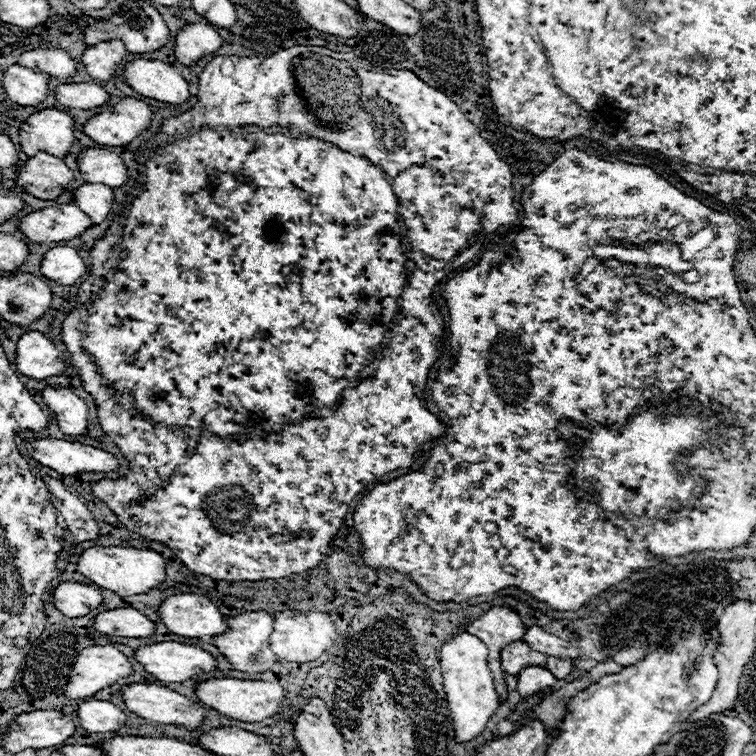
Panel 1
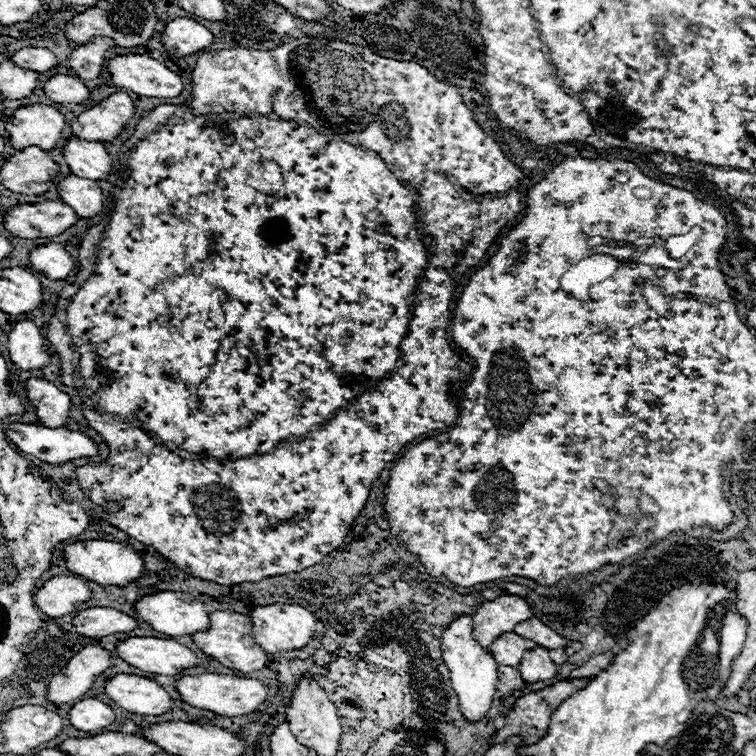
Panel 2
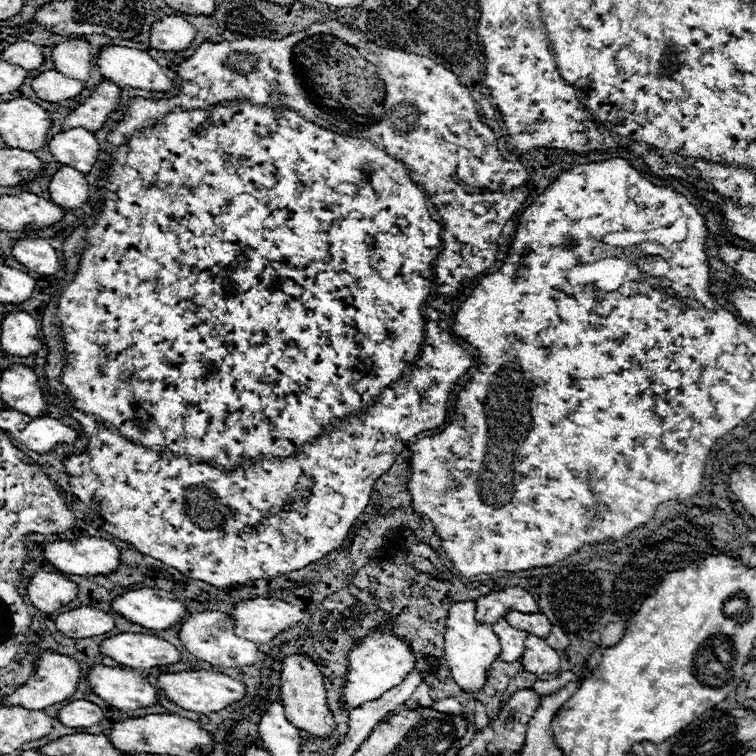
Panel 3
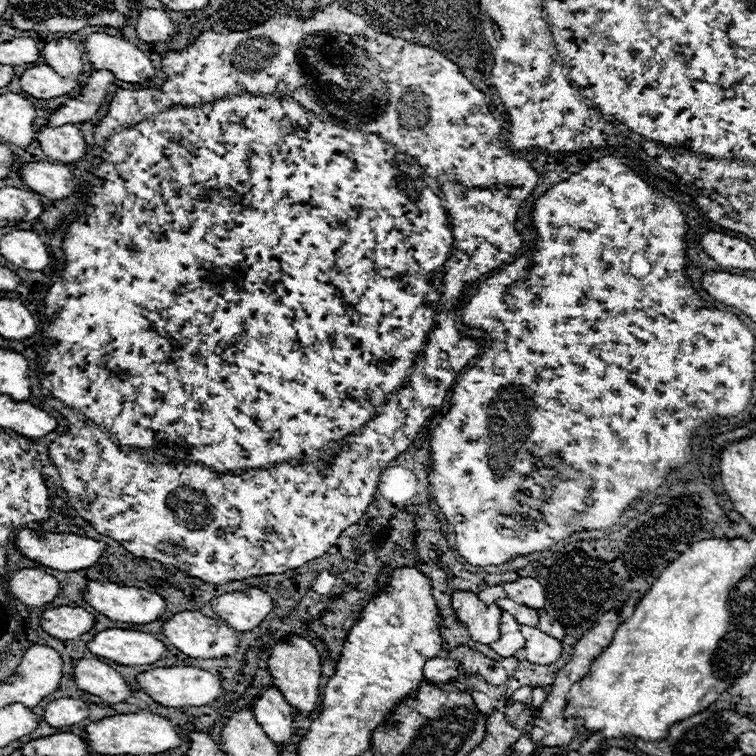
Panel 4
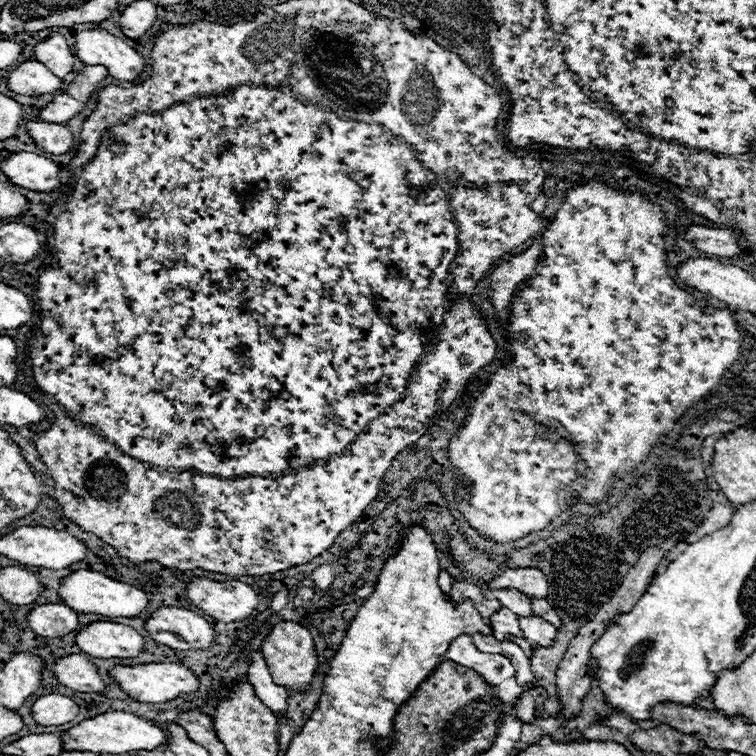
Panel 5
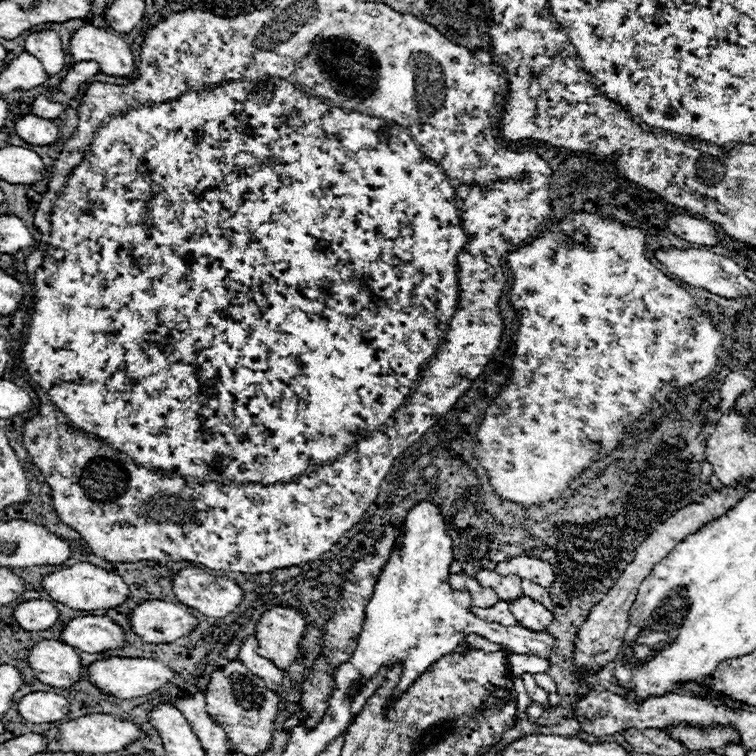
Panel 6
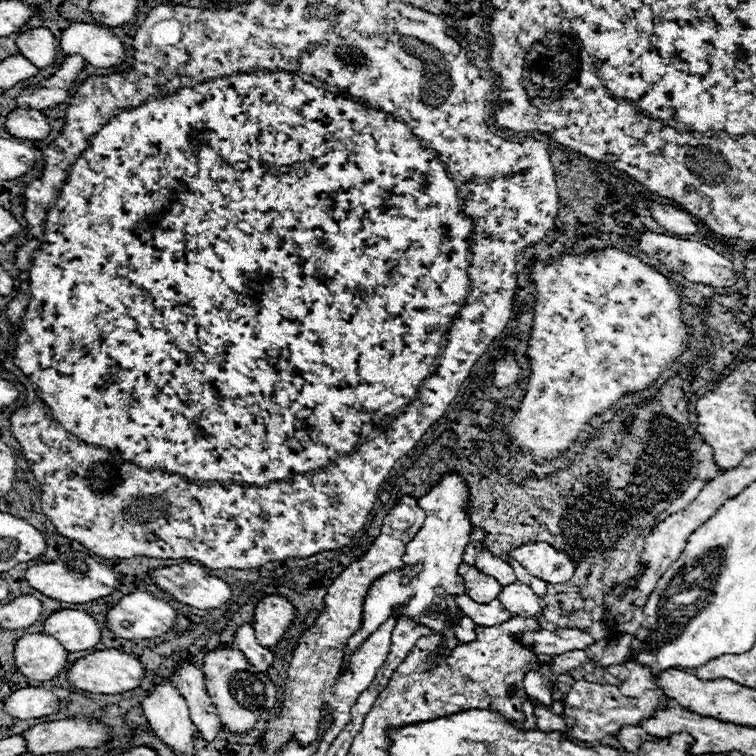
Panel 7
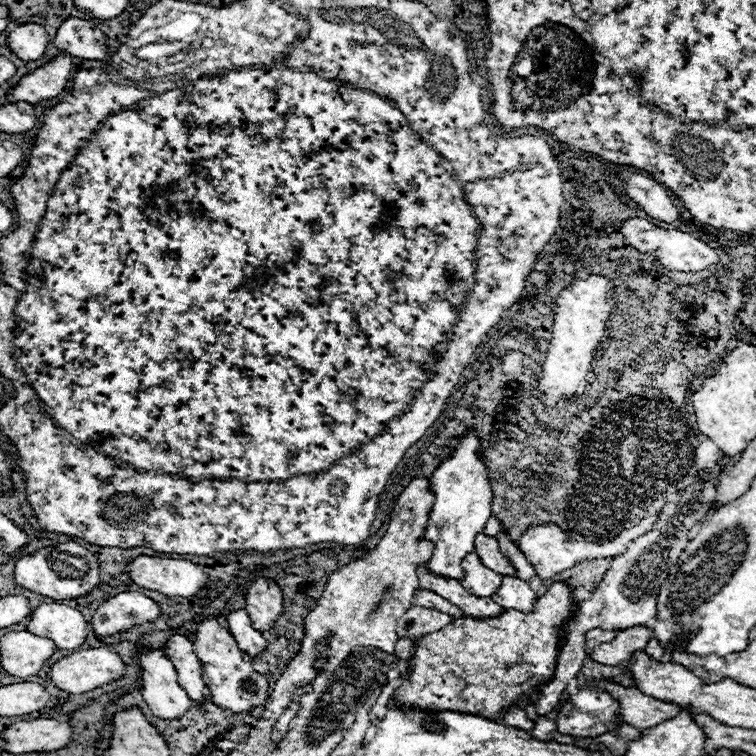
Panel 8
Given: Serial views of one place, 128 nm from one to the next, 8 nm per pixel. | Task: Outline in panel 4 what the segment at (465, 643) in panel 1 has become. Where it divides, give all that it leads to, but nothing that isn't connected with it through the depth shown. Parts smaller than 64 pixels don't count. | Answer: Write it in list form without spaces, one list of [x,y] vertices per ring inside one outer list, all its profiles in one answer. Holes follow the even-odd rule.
[[[454,592],[452,594],[452,610],[456,620],[468,630],[470,638],[480,644],[492,644],[500,638],[500,614],[502,610],[494,606],[486,606],[472,592]]]

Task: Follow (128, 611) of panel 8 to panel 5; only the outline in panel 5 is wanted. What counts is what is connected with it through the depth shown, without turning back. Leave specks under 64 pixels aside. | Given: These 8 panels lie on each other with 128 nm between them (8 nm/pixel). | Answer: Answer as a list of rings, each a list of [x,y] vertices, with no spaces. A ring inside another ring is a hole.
[[[164,606],[146,622],[150,638],[174,650],[208,650],[214,644],[214,628],[196,612]]]

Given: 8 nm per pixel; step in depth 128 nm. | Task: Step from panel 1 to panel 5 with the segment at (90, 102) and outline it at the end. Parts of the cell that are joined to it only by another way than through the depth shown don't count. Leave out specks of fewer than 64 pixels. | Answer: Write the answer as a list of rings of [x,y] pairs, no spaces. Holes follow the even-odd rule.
[[[28,60],[10,72],[8,88],[16,94],[42,96],[42,94],[52,94],[52,92],[60,90],[62,80],[58,76],[54,76],[38,60]]]

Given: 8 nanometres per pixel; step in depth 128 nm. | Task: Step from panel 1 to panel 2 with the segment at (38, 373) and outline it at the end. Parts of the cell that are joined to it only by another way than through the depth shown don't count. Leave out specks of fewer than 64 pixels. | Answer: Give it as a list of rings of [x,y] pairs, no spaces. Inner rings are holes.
[[[22,320],[12,328],[8,334],[8,352],[20,370],[42,370],[50,362],[48,340],[30,320]]]

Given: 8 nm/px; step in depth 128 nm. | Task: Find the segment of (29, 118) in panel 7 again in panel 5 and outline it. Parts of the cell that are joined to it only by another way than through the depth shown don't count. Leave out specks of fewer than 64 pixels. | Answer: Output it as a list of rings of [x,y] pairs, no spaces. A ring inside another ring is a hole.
[[[28,122],[26,128],[42,152],[60,156],[60,154],[70,152],[74,146],[74,134],[64,124]]]

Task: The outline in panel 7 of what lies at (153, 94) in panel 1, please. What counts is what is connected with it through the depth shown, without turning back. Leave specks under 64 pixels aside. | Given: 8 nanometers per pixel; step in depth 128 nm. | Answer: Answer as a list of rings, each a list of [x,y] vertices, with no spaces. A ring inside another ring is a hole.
[[[76,22],[62,32],[60,48],[64,54],[80,54],[96,68],[114,68],[126,62],[124,44],[108,28]]]

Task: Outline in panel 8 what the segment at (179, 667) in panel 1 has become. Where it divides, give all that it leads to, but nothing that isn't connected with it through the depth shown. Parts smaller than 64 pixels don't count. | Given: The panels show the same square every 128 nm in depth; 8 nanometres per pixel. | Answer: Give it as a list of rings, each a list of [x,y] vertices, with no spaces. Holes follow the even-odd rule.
[[[50,602],[32,610],[28,630],[56,642],[58,650],[78,650],[88,638],[88,622],[84,616],[66,604]]]

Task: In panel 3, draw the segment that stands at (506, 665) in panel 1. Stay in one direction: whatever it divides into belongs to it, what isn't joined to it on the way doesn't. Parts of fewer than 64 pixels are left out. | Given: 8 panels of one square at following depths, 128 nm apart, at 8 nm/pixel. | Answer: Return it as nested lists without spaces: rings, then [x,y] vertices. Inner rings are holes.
[[[504,620],[504,622],[494,624],[494,634],[498,636],[500,646],[502,646],[502,654],[500,654],[502,662],[516,662],[516,660],[522,658],[522,654],[524,654],[524,640],[528,636],[526,632],[512,628]]]

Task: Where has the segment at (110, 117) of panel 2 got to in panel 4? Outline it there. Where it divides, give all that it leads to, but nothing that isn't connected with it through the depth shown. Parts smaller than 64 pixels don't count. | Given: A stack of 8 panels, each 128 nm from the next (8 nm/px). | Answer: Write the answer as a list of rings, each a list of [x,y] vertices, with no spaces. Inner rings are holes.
[[[94,70],[84,84],[84,90],[78,98],[68,100],[62,108],[58,108],[50,116],[50,126],[64,126],[64,124],[80,124],[94,118],[94,114],[100,110],[102,102],[108,96],[110,86],[116,82],[116,78],[106,70]]]

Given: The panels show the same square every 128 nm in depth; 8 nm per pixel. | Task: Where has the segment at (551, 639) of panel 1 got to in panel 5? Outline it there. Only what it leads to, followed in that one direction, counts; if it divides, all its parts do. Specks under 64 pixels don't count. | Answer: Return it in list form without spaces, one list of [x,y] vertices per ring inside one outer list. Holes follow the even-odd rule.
[[[484,590],[484,596],[500,600],[500,604],[510,608],[516,616],[532,616],[530,598],[520,594],[518,590]]]

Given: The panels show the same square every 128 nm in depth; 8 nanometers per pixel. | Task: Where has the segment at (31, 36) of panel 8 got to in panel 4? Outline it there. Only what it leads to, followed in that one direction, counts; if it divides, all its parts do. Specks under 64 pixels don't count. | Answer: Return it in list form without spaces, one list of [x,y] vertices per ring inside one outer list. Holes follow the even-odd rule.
[[[68,38],[46,42],[42,56],[46,64],[52,66],[52,70],[56,70],[58,74],[64,74],[64,78],[78,78],[84,72],[82,52]]]

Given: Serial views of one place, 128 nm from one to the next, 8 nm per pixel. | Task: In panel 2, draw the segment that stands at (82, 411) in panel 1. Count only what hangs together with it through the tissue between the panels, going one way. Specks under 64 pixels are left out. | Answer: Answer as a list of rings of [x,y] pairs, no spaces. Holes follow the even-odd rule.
[[[30,378],[26,380],[26,396],[36,408],[40,422],[48,428],[62,428],[70,418],[72,396],[56,388],[48,380]]]

